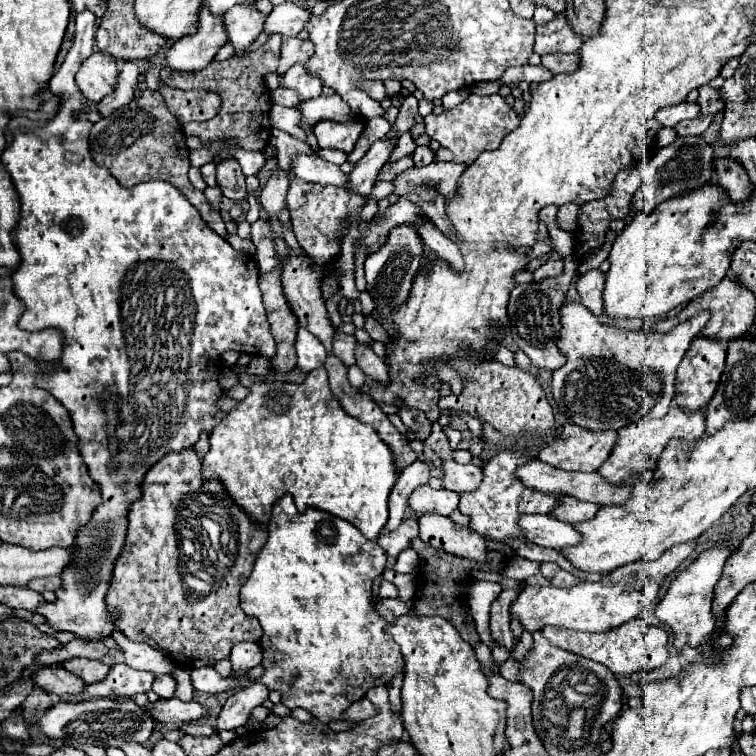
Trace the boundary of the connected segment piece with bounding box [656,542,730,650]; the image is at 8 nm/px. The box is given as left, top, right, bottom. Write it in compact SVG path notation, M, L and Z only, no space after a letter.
M726 542L714 544L712 548L702 552L702 556L698 556L686 570L678 572L666 596L656 606L656 616L672 628L674 646L678 650L682 646L700 646L704 638L708 638L710 632L716 628L716 620L712 614L712 598L714 598L714 586L720 580L720 574L728 556L730 556L730 546Z

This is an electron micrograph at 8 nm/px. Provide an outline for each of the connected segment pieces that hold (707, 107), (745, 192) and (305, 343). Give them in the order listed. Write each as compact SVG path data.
M704 84L702 88L698 88L698 92L700 92L698 104L700 104L700 114L702 116L714 116L724 108L722 94L720 94L718 88L714 88L710 84Z
M726 156L726 158L718 158L716 160L716 180L720 182L720 186L730 194L730 198L734 200L736 206L744 206L750 198L750 192L752 192L752 182L744 170L744 166Z
M306 328L298 330L296 354L298 354L298 368L304 372L312 372L314 368L320 368L326 358L326 350L318 342L318 338L306 332Z

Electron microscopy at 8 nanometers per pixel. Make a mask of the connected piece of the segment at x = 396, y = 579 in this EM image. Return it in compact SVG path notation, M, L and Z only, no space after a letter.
M384 570L382 578L396 584L396 588L398 588L398 592L400 592L398 598L400 598L402 602L406 602L406 604L410 606L410 612L412 612L412 598L414 598L414 592L416 592L414 576L410 576L410 574L398 574L398 572L394 572L394 570Z

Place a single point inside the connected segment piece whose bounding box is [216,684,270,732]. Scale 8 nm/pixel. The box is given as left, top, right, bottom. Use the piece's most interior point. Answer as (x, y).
(235, 712)

